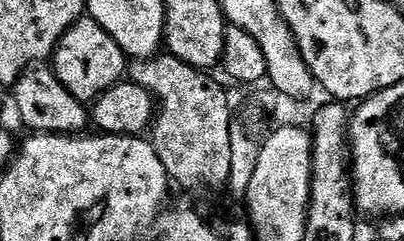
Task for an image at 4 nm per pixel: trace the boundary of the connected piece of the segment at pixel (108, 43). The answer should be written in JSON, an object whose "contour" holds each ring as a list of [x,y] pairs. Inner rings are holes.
{"contour":[[[83,18],[67,30],[58,44],[52,57],[52,71],[68,90],[68,94],[72,94],[72,98],[94,102],[123,83],[128,72],[128,57],[105,32],[104,27],[94,19]]]}

